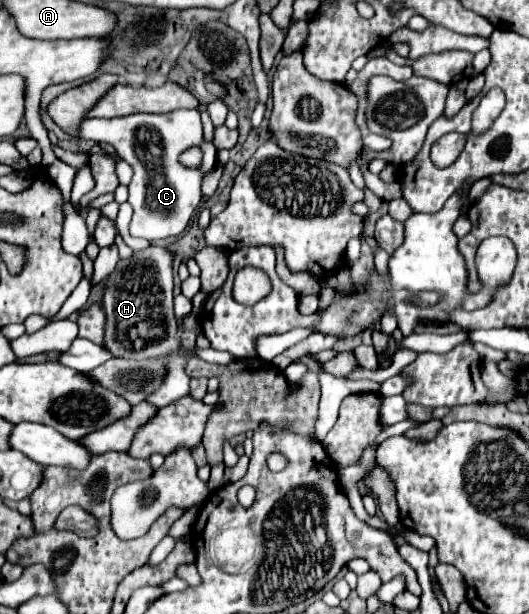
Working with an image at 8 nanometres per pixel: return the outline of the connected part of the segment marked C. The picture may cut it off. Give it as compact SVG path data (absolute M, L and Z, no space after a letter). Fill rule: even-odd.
M174 110L166 114L130 114L124 118L90 118L80 124L78 138L108 142L114 146L118 158L128 162L134 170L130 182L128 202L134 208L130 234L144 240L160 240L178 236L186 230L200 198L200 180L204 172L216 166L216 148L204 140L200 112L198 110ZM190 146L198 146L204 152L202 166L198 170L184 168L178 156Z

